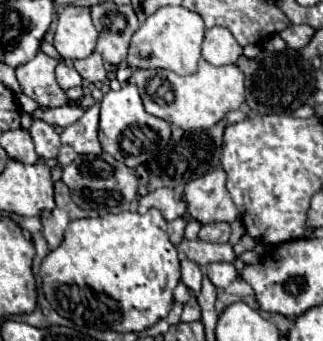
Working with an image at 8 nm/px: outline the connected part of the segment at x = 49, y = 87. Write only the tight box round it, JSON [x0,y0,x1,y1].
[16,52,96,108]

